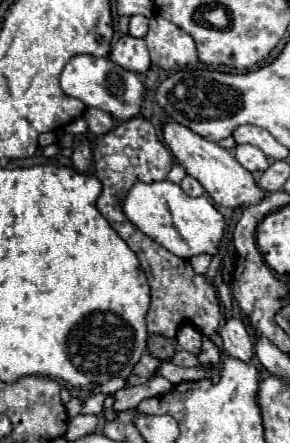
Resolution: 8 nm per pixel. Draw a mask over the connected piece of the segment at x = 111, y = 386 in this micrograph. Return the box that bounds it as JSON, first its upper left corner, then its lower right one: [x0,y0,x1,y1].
[93,379,125,393]

